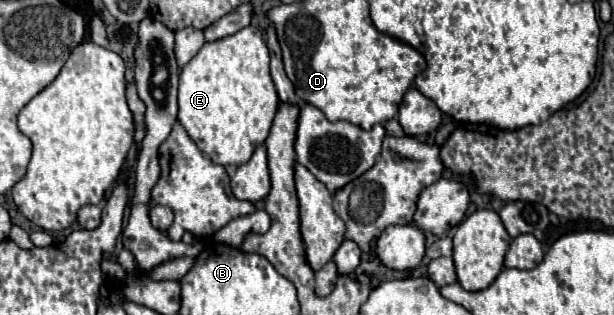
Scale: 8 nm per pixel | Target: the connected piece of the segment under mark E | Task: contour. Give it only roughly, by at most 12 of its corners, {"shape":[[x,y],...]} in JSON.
{"shape":[[249,25],[181,69],[179,123],[217,165],[265,143],[279,97]]}

